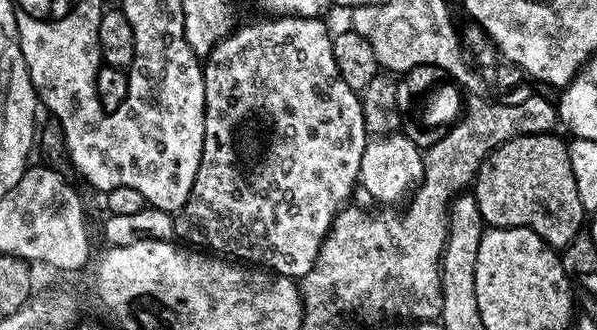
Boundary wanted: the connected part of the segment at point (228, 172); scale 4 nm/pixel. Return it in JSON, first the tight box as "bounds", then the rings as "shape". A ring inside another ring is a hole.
{"bounds":[175,16,369,279],"shape":[[[264,16],[264,21],[240,24],[223,40],[215,44],[214,51],[205,59],[205,135],[201,163],[193,179],[193,191],[175,217],[175,237],[180,242],[200,250],[210,250],[215,255],[226,255],[243,263],[254,263],[281,277],[301,279],[315,263],[327,232],[340,209],[348,204],[351,192],[357,189],[360,180],[361,159],[369,142],[369,134],[363,118],[363,103],[360,94],[339,78],[337,59],[333,59],[333,33],[327,30],[326,20],[318,17]]]}

